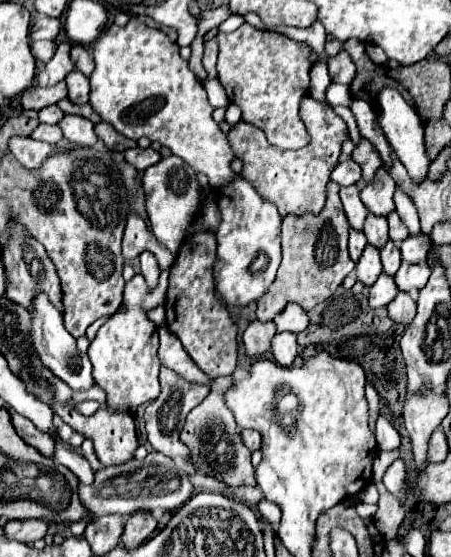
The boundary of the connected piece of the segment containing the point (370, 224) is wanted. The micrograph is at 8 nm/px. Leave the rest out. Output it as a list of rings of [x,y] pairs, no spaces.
[[[368,214],[362,232],[366,234],[368,242],[376,248],[382,248],[384,242],[388,242],[388,222],[386,222],[386,218],[378,218],[374,214]]]

